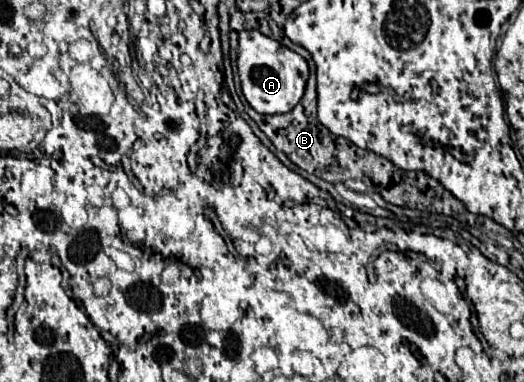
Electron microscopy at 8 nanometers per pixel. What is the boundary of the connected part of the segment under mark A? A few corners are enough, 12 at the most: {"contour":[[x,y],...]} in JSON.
{"contour":[[261,31],[239,33],[237,71],[261,115],[303,97],[307,61]]}

